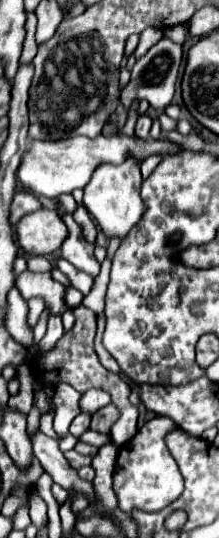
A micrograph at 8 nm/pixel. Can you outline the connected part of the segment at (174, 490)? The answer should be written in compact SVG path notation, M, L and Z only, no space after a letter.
M155 417L147 421L137 435L119 449L117 465L115 465L115 477L113 477L113 489L119 499L119 509L123 513L131 513L133 509L143 511L159 511L171 501L179 499L183 493L183 477L179 473L179 467L175 459L171 457L169 449L165 447L165 433L179 429L171 419L167 417Z

